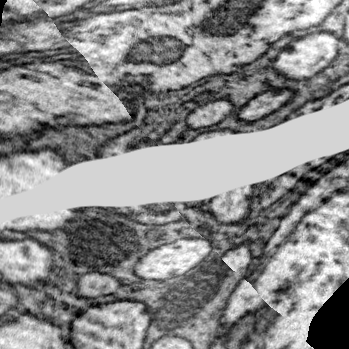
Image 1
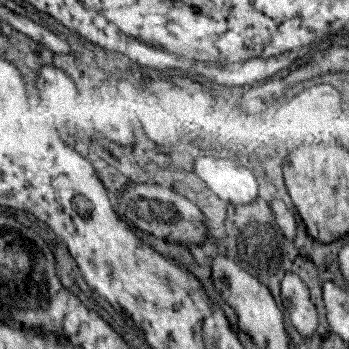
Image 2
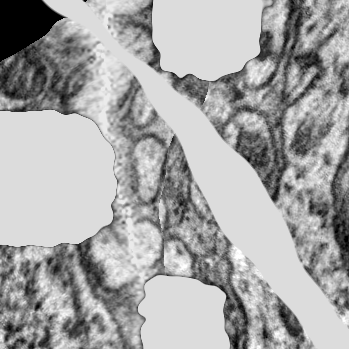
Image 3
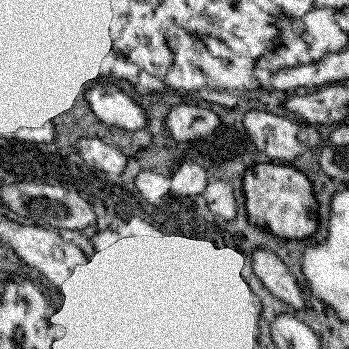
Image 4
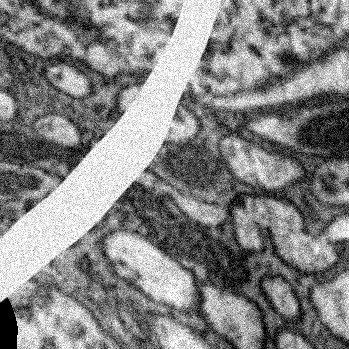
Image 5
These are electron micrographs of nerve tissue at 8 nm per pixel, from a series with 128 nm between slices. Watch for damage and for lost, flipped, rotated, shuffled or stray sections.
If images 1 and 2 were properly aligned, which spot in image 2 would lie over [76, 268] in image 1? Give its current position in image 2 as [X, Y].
[294, 252]

